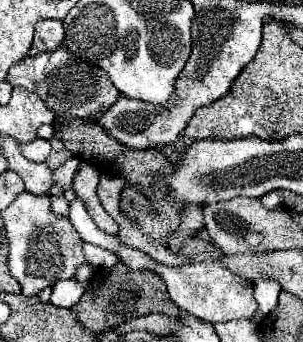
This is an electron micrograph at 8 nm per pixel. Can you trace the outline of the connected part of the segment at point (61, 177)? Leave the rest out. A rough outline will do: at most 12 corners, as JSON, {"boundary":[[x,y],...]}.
{"boundary":[[80,158],[66,160],[52,172],[54,184],[72,186]]}

